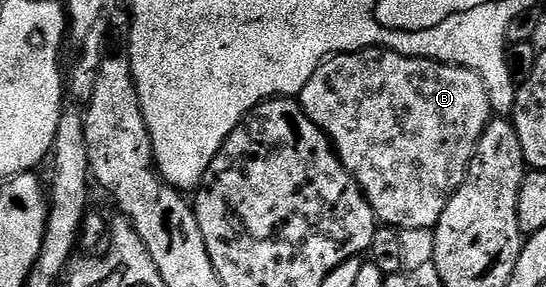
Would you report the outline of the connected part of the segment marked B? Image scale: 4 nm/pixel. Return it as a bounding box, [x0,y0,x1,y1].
[297,47,493,231]

